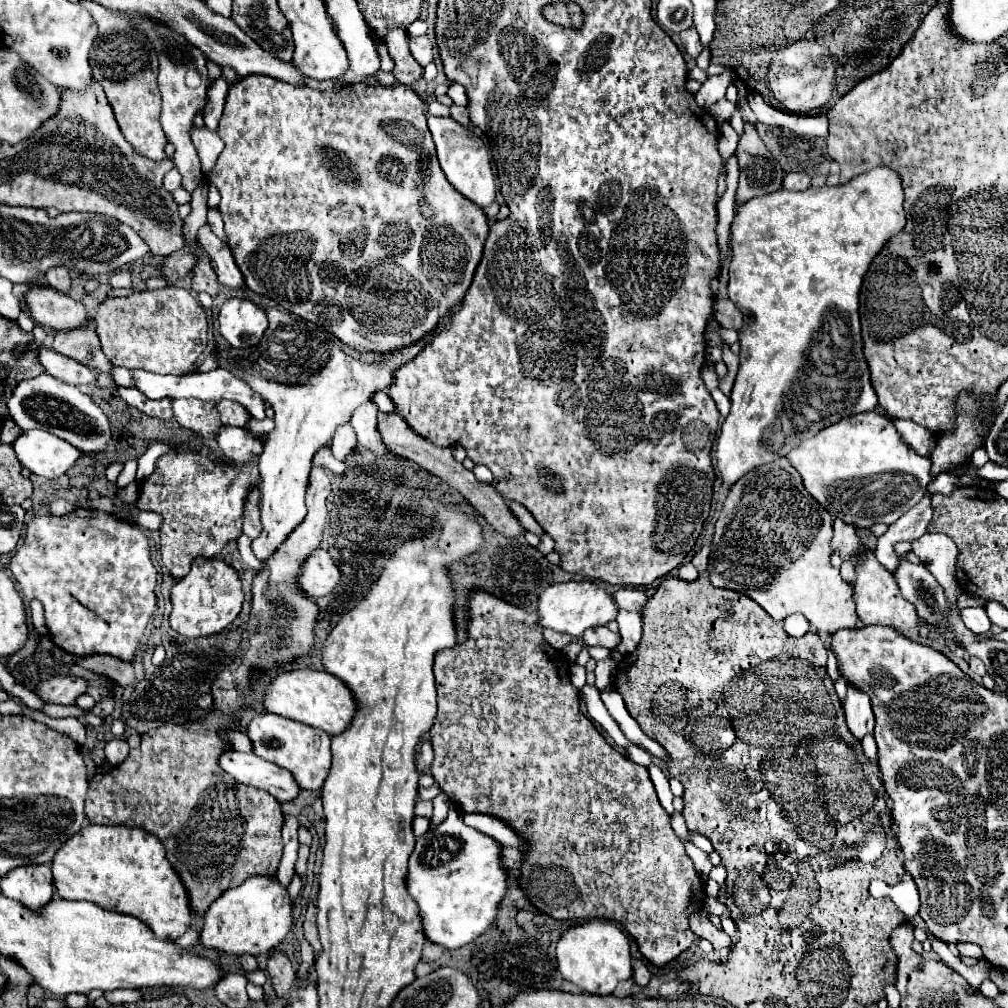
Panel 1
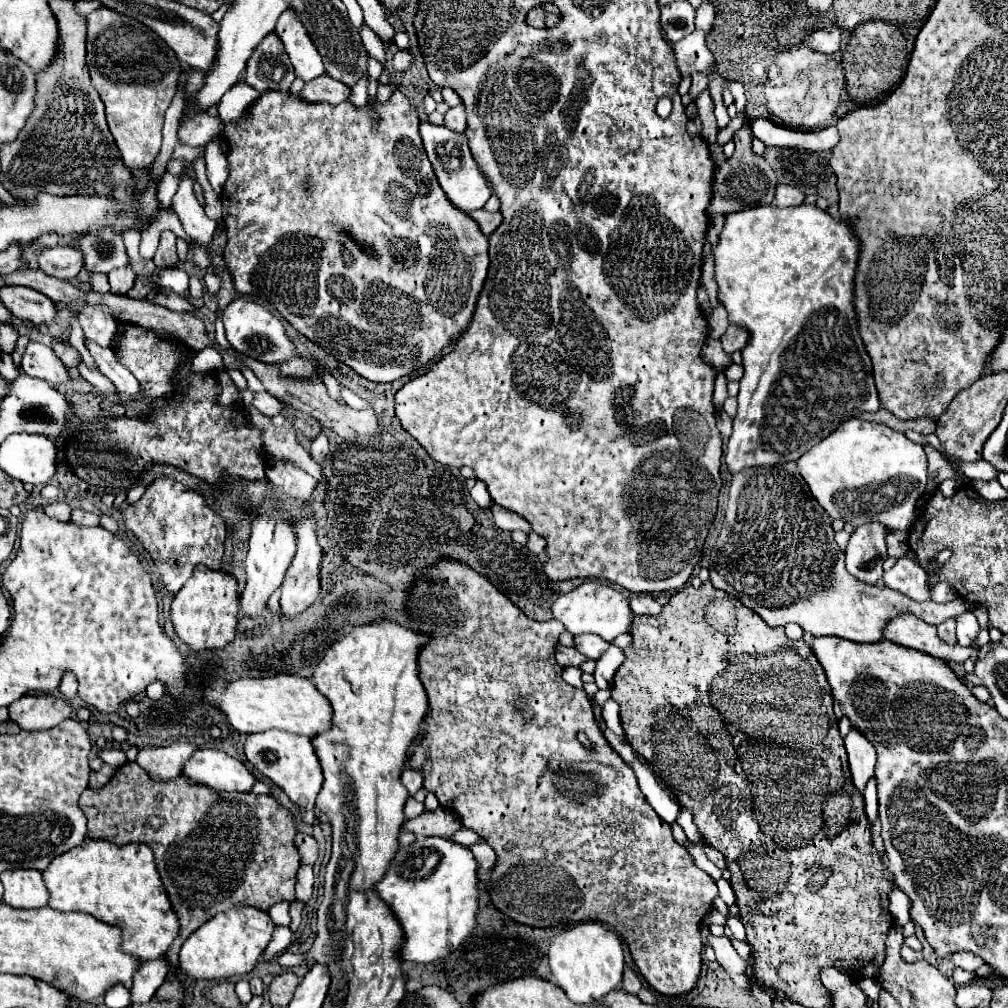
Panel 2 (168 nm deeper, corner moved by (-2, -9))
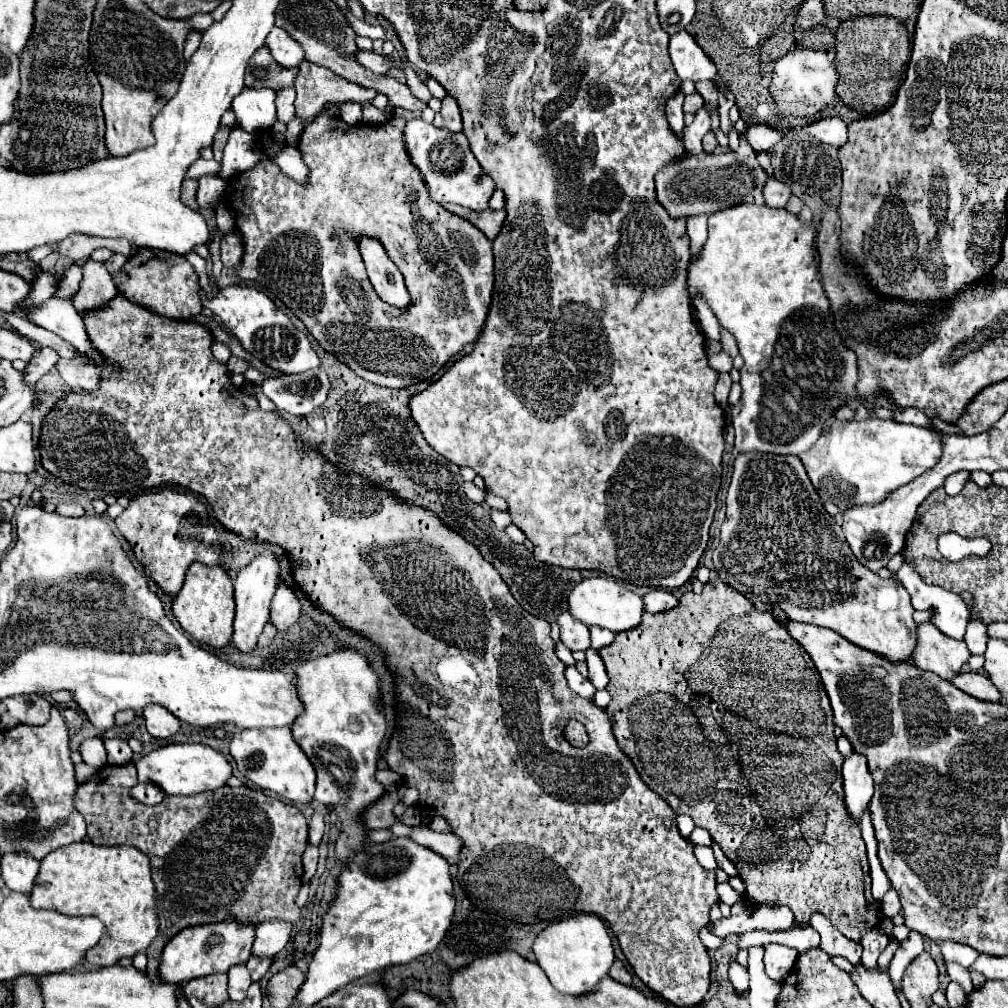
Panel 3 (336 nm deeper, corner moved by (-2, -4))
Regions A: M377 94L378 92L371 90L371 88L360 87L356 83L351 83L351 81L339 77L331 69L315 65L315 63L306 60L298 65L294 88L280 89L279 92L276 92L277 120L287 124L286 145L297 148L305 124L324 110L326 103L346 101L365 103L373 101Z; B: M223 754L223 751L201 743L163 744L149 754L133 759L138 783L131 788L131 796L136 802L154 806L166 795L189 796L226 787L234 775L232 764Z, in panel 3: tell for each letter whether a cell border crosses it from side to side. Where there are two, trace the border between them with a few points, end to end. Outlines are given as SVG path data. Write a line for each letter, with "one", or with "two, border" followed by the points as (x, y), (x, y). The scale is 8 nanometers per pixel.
A: two, border (294, 88), (294, 114), (285, 123)
B: two, border (138, 782), (152, 781), (166, 794)

